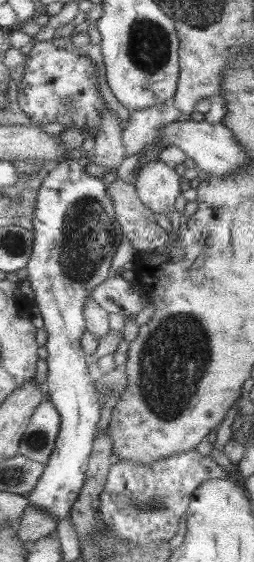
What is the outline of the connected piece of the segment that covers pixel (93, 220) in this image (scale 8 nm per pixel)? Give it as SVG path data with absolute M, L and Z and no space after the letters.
M64 160L44 173L45 178L39 188L39 195L33 218L33 253L27 264L28 277L40 310L47 332L48 381L46 398L49 399L60 415L60 432L56 439L55 449L45 465L42 476L36 486L26 494L29 504L40 506L46 514L60 521L69 515L76 502L89 469L90 455L95 441L96 429L101 419L101 406L98 402L98 390L95 386L95 375L88 367L90 359L81 345L81 338L86 334L84 305L91 298L92 291L108 279L111 264L118 246L123 240L123 231L116 218L113 200L108 194L108 185L101 178L94 178L85 171L85 160Z

